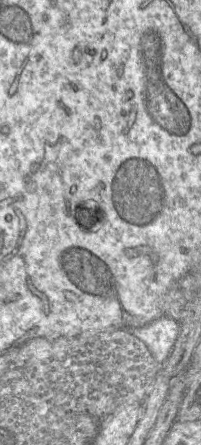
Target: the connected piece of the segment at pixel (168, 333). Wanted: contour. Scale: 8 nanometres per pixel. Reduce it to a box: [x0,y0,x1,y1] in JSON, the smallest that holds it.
[130,316,180,364]

